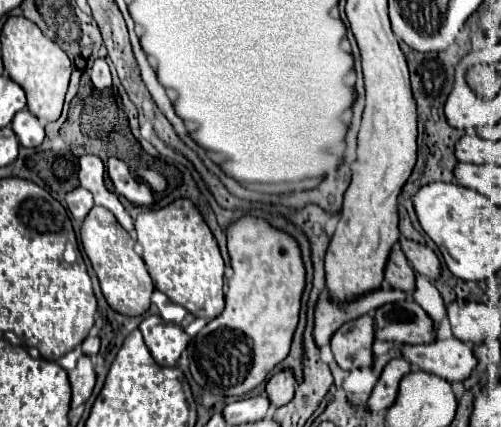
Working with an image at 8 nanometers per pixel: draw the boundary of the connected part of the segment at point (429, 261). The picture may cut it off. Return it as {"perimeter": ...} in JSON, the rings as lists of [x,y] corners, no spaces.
{"perimeter":[[[401,237],[399,243],[401,243],[401,249],[403,249],[405,257],[409,259],[411,267],[417,273],[421,273],[421,275],[425,275],[429,279],[437,279],[439,277],[439,273],[441,273],[439,259],[427,245],[411,241],[411,239],[405,239],[405,237]]]}

